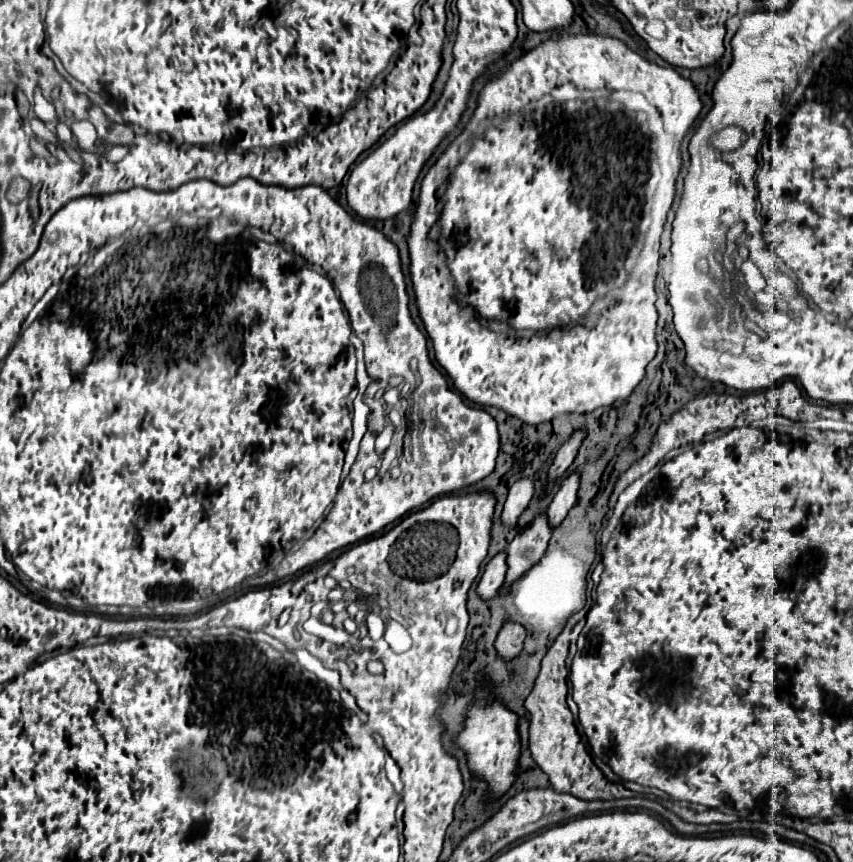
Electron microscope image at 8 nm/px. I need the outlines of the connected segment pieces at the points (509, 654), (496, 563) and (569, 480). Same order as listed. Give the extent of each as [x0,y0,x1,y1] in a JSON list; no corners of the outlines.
[[496,622,526,660],[478,552,508,598],[548,470,580,528]]

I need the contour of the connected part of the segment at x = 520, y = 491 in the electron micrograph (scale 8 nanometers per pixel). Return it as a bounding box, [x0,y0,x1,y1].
[502,478,534,524]

